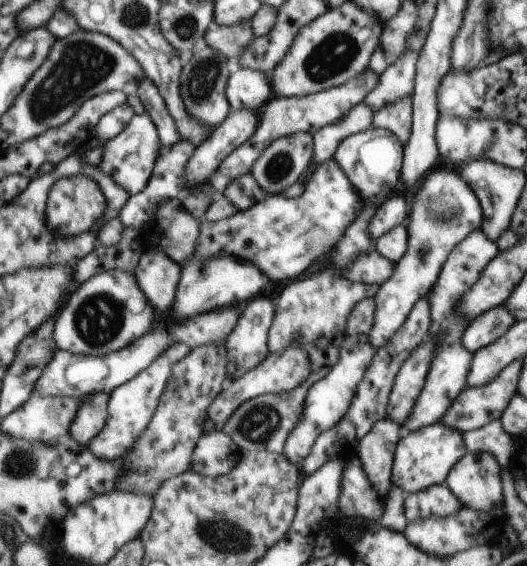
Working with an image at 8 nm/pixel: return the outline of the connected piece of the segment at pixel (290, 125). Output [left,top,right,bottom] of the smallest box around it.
[181,68,379,221]

